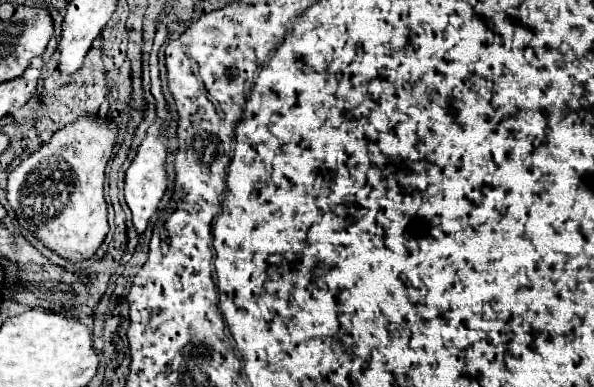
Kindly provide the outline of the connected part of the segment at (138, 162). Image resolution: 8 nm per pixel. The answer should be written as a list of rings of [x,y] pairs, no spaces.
[[[158,25],[156,37],[154,37],[154,47],[152,47],[152,53],[150,53],[150,93],[156,99],[156,121],[148,127],[146,137],[140,143],[138,153],[136,153],[132,165],[128,167],[126,179],[124,179],[124,201],[132,211],[132,223],[134,223],[134,229],[136,229],[138,235],[144,233],[148,219],[152,217],[156,207],[160,205],[160,199],[166,191],[166,169],[164,169],[166,149],[160,145],[160,141],[162,141],[162,127],[164,127],[164,121],[168,117],[168,107],[166,107],[166,101],[164,101],[164,95],[162,95],[162,89],[160,89],[160,77],[158,77],[158,49],[166,41],[166,37],[168,37],[166,27]]]

